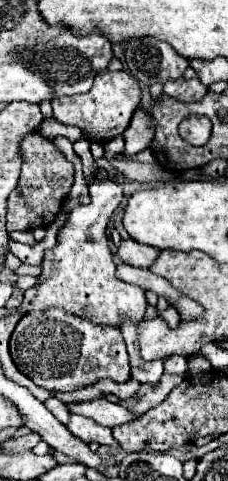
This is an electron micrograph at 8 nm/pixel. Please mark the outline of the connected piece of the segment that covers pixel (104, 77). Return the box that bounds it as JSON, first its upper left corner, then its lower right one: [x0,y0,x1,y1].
[52,70,140,142]

